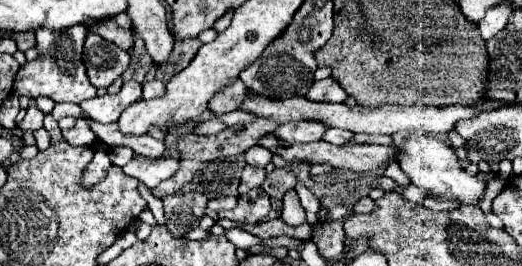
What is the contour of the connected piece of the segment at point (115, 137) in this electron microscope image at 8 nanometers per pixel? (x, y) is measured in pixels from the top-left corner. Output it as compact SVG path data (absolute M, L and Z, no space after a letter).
M91 120L91 124L93 124L93 130L97 132L99 140L105 142L107 146L111 146L111 148L113 146L131 146L131 142L135 140L133 134L123 134L119 130L117 122L113 122L113 124L99 124L99 122Z

